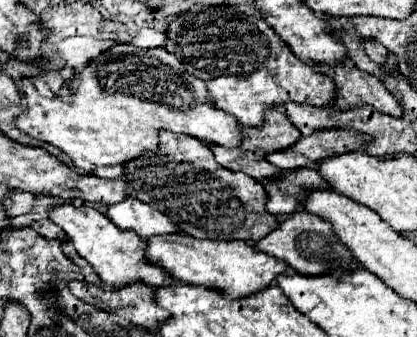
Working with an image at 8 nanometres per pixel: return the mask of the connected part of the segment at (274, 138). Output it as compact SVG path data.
M272 108L272 112L266 112L264 116L264 124L260 128L248 128L244 126L244 144L240 148L212 148L214 156L216 156L216 162L220 162L224 168L228 170L234 170L234 172L244 172L248 176L252 176L254 180L262 182L262 180L270 180L270 178L276 178L276 176L282 176L282 172L272 166L266 156L272 154L272 152L280 152L280 150L286 150L290 146L294 146L298 140L300 140L300 130L288 120L286 112L280 110L280 108Z

